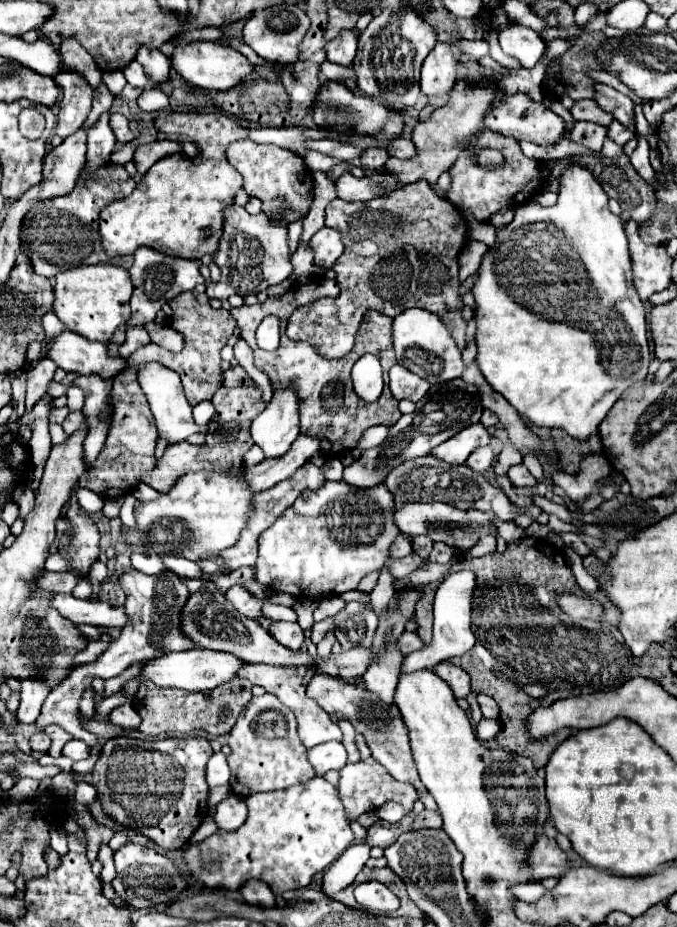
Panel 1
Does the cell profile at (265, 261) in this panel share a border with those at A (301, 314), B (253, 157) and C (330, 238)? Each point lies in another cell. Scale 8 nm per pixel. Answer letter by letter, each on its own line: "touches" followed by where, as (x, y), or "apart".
A: apart
B: touches (268, 215)
C: apart

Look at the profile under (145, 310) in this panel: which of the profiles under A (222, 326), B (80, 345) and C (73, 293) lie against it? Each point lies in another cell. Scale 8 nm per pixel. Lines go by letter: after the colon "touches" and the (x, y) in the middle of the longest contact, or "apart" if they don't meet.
A: touches (178, 294)
B: apart
C: touches (130, 297)

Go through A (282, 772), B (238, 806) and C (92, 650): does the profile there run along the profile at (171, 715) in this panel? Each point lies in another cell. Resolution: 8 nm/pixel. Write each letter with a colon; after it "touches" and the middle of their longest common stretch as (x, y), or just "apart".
A: touches (239, 715)
B: apart
C: apart

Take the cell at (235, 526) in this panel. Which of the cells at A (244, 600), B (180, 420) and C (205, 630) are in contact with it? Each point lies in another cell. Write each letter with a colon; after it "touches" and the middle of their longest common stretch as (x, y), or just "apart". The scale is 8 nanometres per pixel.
A: apart
B: apart
C: apart

